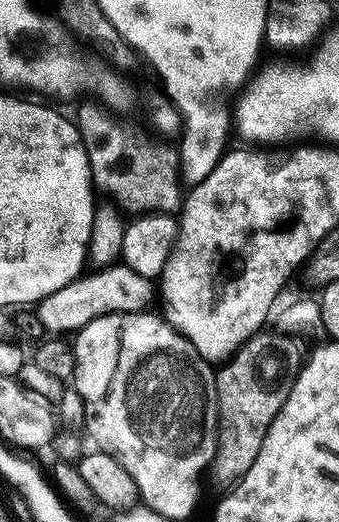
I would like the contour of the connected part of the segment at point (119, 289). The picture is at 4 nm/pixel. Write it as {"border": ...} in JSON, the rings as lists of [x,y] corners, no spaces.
{"border":[[[123,263],[97,267],[89,272],[67,283],[67,287],[51,291],[51,295],[37,302],[35,312],[46,334],[73,335],[84,325],[106,317],[108,313],[144,313],[152,306],[149,304],[152,303],[153,297],[155,301],[154,282],[139,275],[139,271],[131,271],[131,267]]]}

